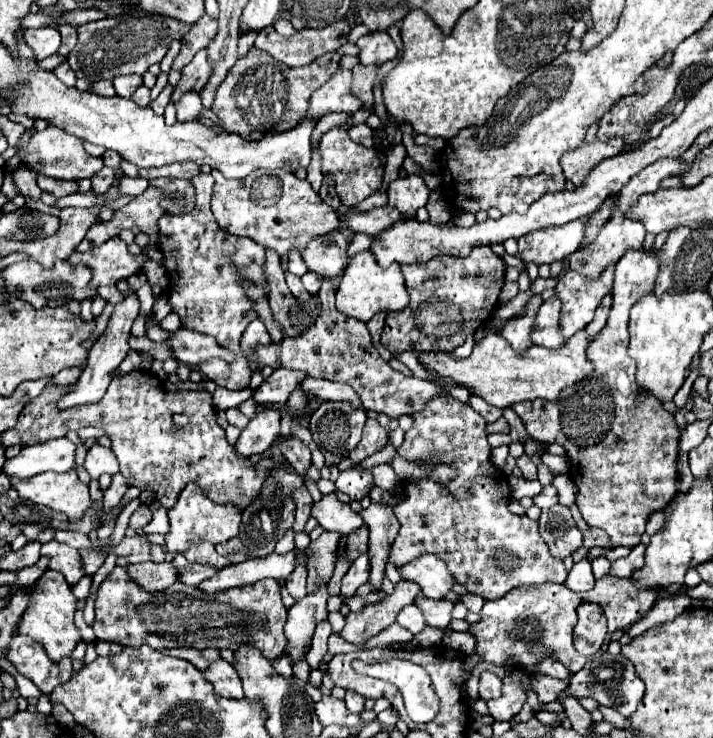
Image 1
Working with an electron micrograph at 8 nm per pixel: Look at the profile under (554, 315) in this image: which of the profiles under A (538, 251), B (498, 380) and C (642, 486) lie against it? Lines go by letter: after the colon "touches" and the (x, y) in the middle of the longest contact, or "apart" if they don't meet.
A: apart
B: touches (551, 347)
C: apart

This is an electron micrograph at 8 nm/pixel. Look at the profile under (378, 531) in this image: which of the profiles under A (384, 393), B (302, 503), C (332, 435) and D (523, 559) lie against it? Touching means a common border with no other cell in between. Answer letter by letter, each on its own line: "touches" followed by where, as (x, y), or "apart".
A: apart
B: apart
C: apart
D: touches (396, 534)

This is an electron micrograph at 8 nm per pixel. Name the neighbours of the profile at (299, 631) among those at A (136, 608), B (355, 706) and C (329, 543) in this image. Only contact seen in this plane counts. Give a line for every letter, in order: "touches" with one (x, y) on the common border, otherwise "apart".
A: touches (284, 632)
B: apart
C: touches (317, 585)

